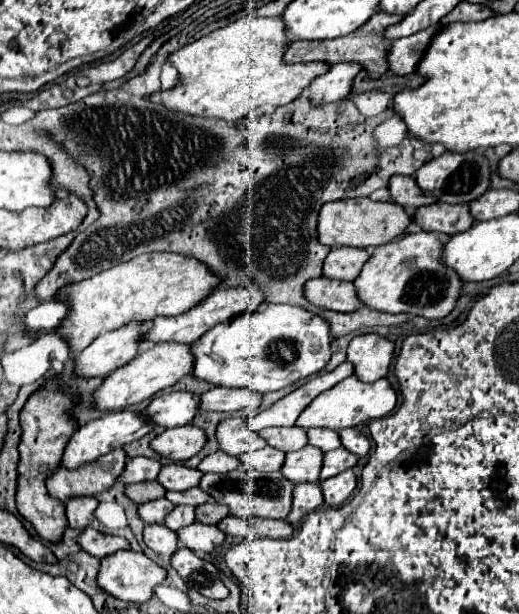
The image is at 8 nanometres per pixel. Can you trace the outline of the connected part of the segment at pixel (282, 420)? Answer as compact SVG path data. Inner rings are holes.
M345 360L335 370L311 378L309 382L305 382L303 386L299 386L291 394L287 394L281 400L277 400L267 410L263 410L263 412L247 418L249 430L259 432L259 430L269 428L269 426L293 426L295 420L299 418L299 414L305 410L307 404L311 404L313 398L317 398L321 392L333 388L335 384L339 384L341 380L345 380L347 376L351 376L353 370L355 370L355 366Z

